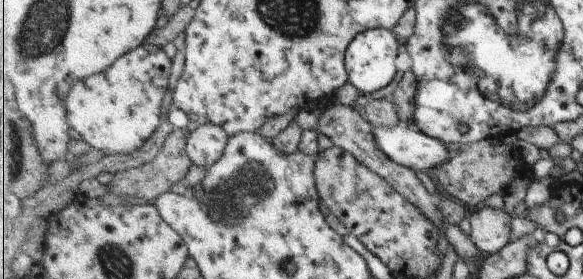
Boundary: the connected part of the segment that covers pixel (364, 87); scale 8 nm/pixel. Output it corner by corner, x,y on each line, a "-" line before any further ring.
376,28
357,35
349,45
346,52
346,67
348,68
349,81
366,96
389,86
397,74
397,56
403,49
399,44
397,36
392,30
386,28

